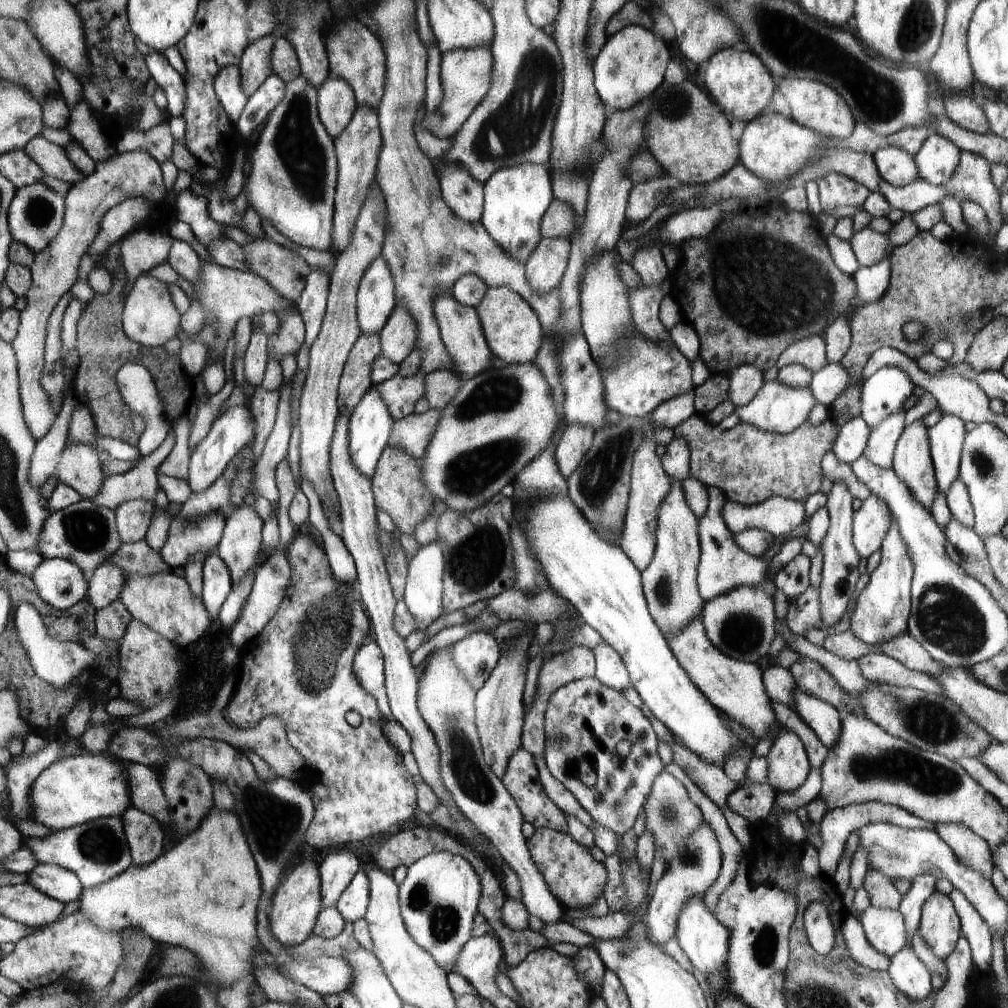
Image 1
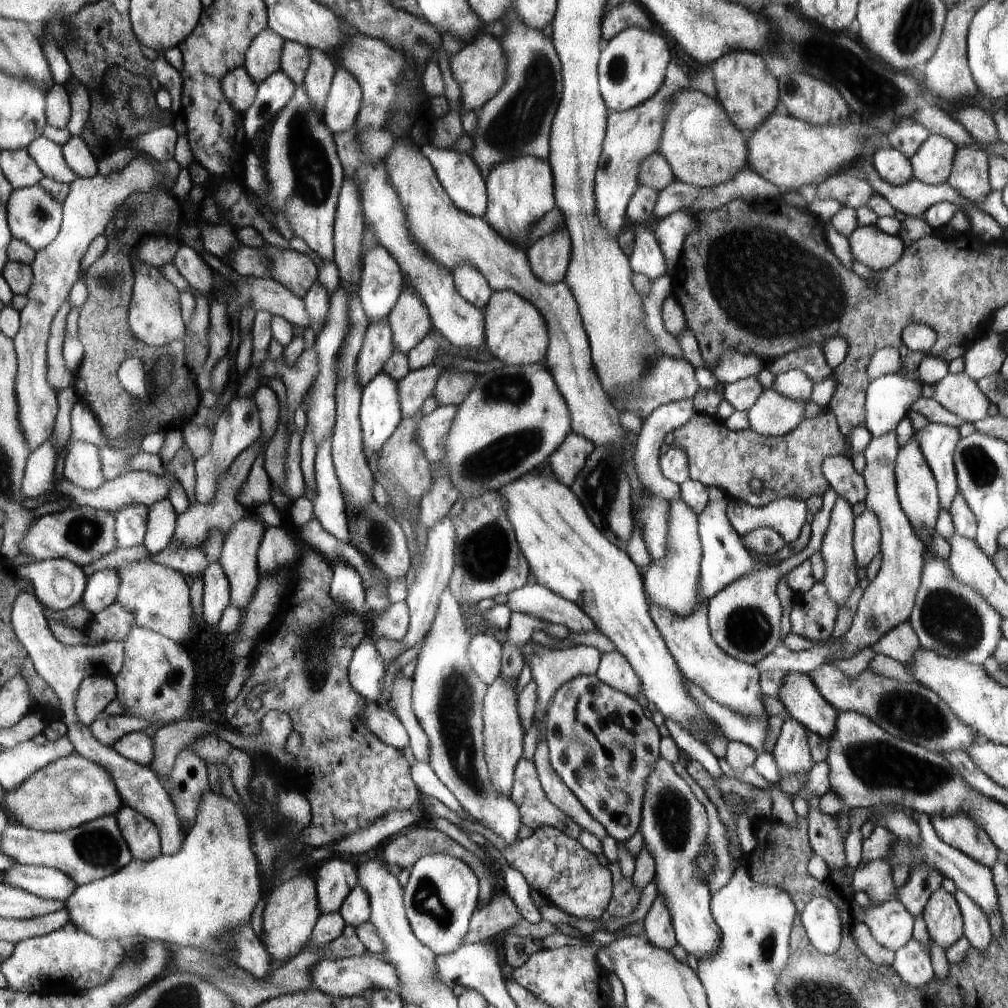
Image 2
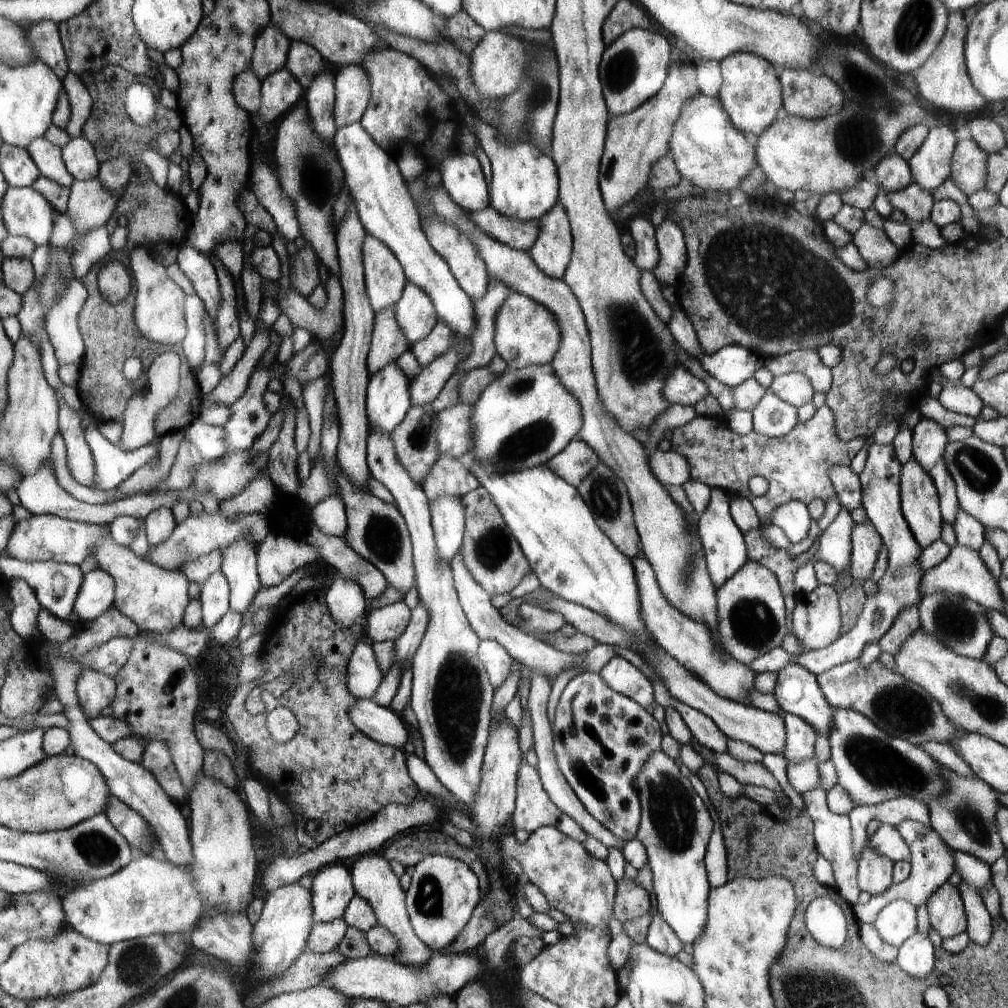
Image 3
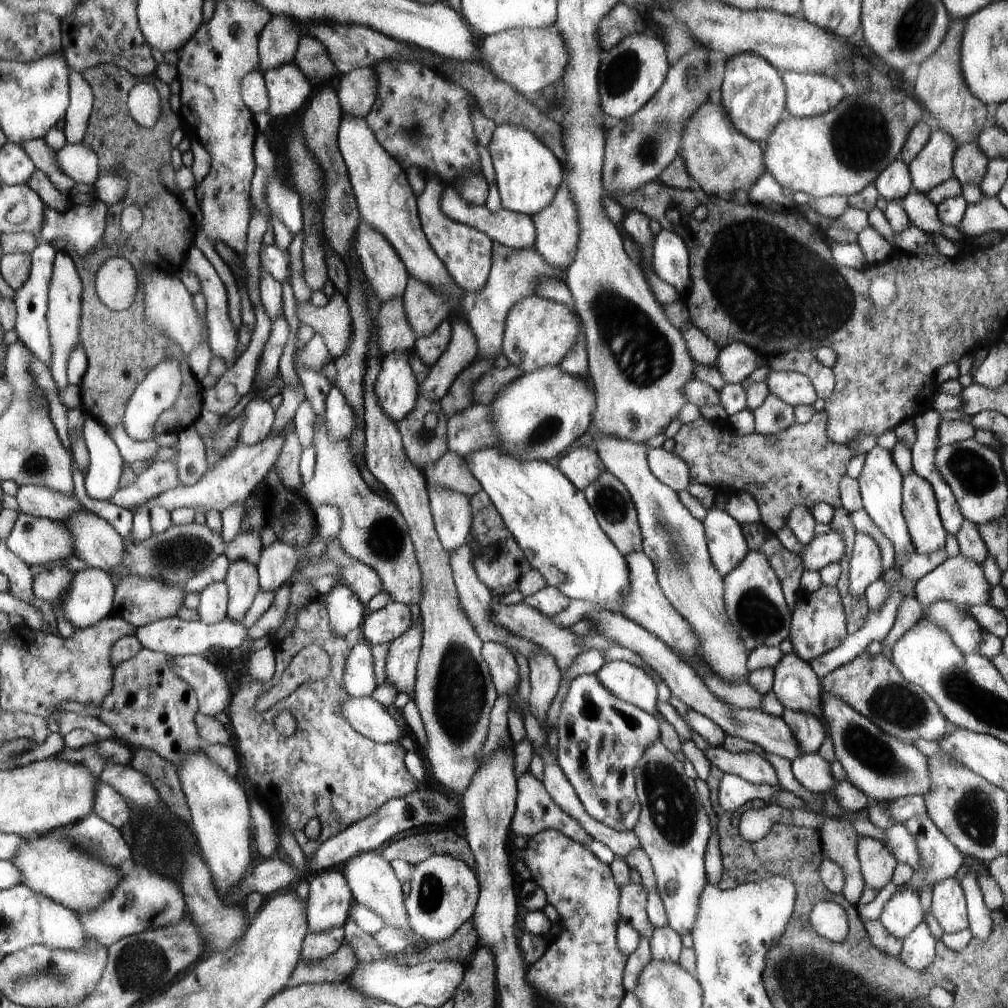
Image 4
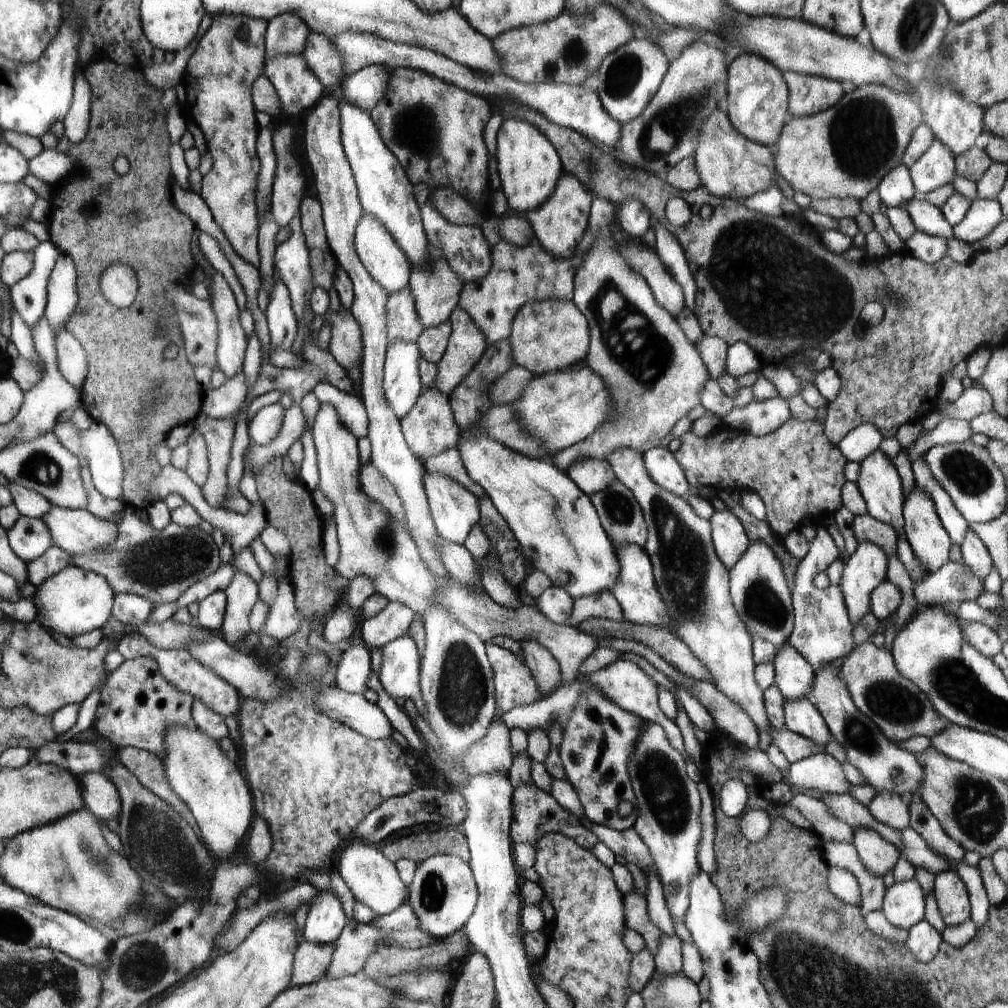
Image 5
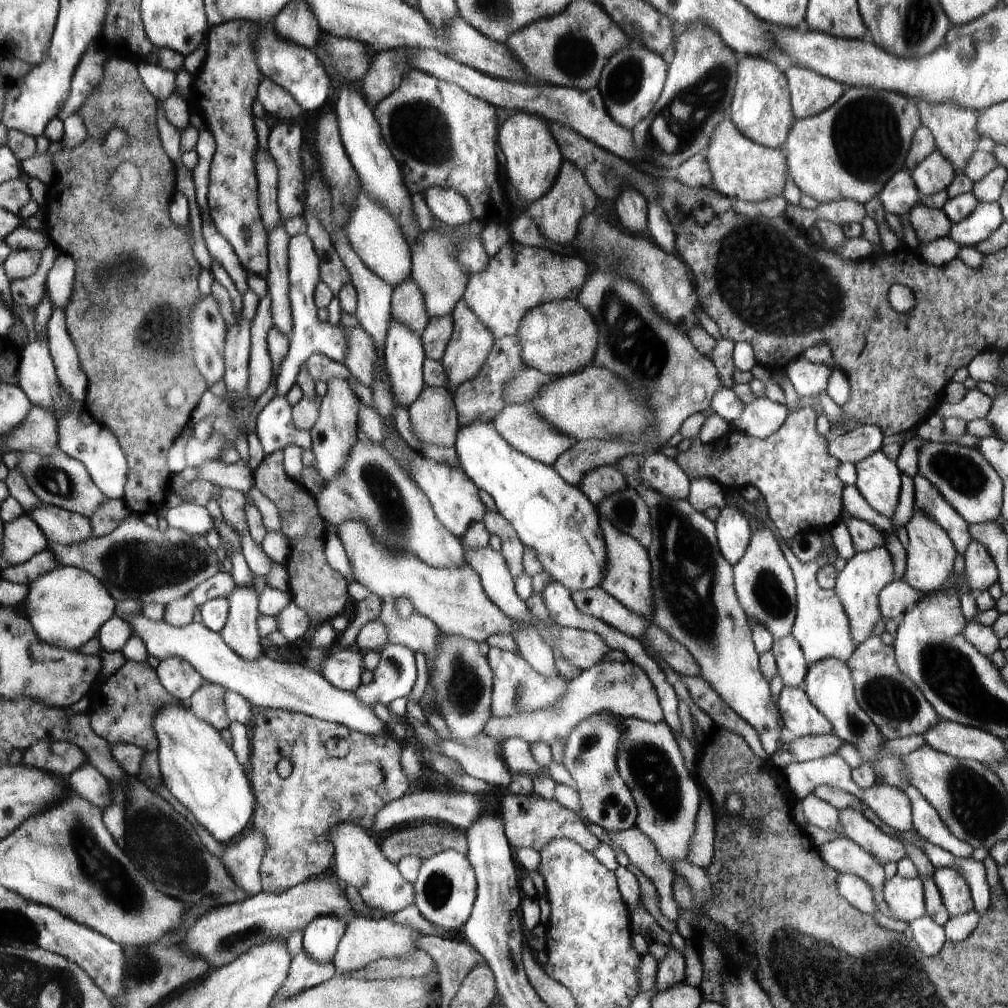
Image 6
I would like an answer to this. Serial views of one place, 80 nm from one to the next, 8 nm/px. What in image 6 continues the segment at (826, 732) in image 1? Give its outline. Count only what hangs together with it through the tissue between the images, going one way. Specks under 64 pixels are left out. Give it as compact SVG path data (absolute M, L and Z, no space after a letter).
M791 636L773 642L771 652L774 654L777 674L782 680L783 688L803 687L810 672L810 664L799 643Z

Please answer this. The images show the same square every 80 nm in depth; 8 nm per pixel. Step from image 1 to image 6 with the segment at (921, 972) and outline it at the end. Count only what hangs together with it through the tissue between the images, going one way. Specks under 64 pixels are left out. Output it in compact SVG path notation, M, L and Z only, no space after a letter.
M927 913L922 918L910 922L908 927L911 930L911 939L916 942L916 946L926 958L938 953L946 942L944 928L936 925Z

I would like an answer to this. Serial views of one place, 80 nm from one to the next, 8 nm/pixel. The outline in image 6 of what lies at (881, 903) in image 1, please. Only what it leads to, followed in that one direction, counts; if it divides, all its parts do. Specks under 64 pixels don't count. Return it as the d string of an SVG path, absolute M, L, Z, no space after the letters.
M852 808L839 811L840 824L844 826L843 836L852 840L860 848L870 852L870 856L878 858L883 867L888 862L898 863L902 858L908 858L906 846L897 838L883 834L870 820L865 818L863 812L856 812Z

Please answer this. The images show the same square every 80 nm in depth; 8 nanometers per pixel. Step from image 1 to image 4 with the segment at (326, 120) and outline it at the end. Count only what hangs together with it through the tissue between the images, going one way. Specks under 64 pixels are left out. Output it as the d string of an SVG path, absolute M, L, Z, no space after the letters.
M376 67L356 68L346 74L339 74L338 79L337 96L341 120L365 118L378 95Z

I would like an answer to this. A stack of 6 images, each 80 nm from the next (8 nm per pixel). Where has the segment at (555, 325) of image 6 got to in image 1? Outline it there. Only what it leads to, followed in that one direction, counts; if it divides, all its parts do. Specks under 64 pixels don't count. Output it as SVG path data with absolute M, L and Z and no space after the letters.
M488 286L484 298L478 306L474 307L479 314L486 335L487 346L493 357L498 357L505 364L527 364L534 363L534 358L543 342L543 326L534 308L530 306L514 290L506 286Z

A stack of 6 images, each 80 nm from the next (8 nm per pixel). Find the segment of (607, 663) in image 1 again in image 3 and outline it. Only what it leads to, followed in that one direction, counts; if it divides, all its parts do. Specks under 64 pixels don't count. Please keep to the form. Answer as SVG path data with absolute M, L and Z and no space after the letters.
M612 656L599 674L604 683L607 683L618 694L634 700L648 711L655 708L654 690L650 680L628 660Z

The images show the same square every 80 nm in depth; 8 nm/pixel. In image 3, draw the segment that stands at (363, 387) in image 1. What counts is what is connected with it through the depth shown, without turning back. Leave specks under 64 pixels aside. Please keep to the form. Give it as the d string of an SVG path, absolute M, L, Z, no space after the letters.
M384 310L378 312L374 316L374 325L370 338L370 349L368 350L368 358L366 358L366 368L371 375L378 370L382 370L384 366L394 363L398 356L401 356L410 348L408 340L404 340L406 336L402 334L402 330L396 324L394 318L394 310Z

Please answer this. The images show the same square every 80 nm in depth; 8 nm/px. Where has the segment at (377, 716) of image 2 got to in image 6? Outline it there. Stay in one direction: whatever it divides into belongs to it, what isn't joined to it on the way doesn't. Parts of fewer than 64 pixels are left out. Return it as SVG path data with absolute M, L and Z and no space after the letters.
M136 614L136 618L130 618L127 622L132 628L132 633L140 636L140 640L144 642L151 659L157 658L160 661L178 656L182 660L188 660L190 666L198 670L198 674L206 678L206 681L239 693L253 708L294 710L372 737L381 737L390 732L390 727L375 715L372 708L366 706L366 702L360 702L360 698L354 692L338 690L327 682L320 672L316 673L307 666L265 656L258 660L247 660L236 654L219 633L198 622L174 628L164 620L152 622L143 614Z

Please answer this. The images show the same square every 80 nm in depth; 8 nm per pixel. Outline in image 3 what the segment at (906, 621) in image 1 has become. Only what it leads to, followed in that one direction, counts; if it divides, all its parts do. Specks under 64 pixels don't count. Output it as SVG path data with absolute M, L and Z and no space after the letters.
M875 441L868 444L867 460L864 471L859 475L862 490L862 508L867 512L869 522L876 528L876 532L883 540L888 552L888 566L884 576L878 580L878 592L866 596L866 602L858 617L856 626L838 638L832 645L817 650L808 650L794 655L786 652L784 648L777 647L768 654L762 654L754 662L746 665L754 674L778 673L788 664L798 664L806 668L810 674L818 676L824 670L857 660L864 650L864 646L878 643L888 630L892 629L899 615L910 606L919 605L924 572L918 568L918 556L922 552L914 532L908 525L907 519L902 516L900 503L900 462L894 454L892 444L879 444Z

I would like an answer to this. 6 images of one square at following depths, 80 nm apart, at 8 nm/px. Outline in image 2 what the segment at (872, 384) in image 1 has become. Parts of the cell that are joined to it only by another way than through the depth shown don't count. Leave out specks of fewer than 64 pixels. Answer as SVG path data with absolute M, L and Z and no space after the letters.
M903 373L872 380L866 395L866 429L872 437L897 430L911 405L921 394L922 384Z

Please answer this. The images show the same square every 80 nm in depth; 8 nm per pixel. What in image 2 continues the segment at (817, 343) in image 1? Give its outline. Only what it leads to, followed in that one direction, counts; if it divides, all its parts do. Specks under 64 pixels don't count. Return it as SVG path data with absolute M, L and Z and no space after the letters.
M820 344L796 348L776 359L768 369L774 374L774 377L788 372L788 370L802 370L813 384L824 382L824 380L828 380L830 374L833 374L833 370L828 367L824 359L824 352Z

